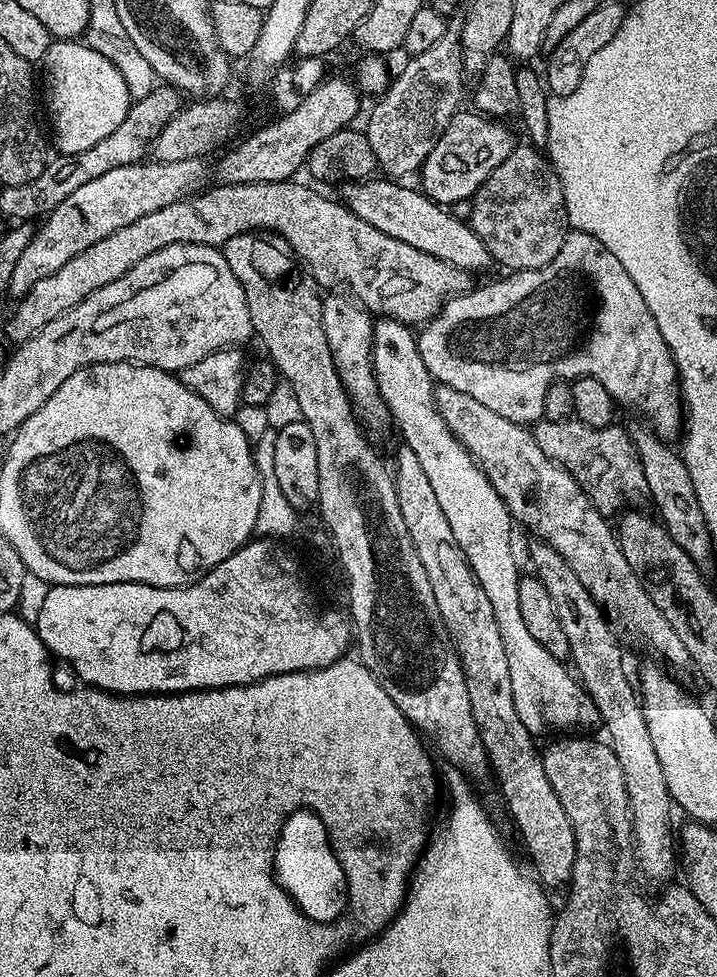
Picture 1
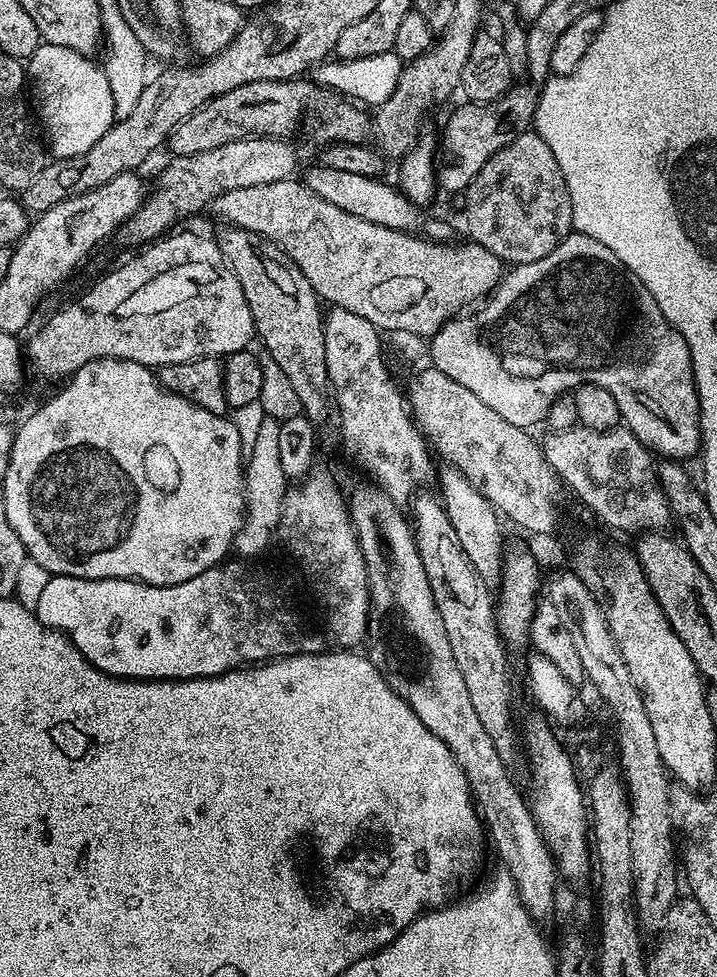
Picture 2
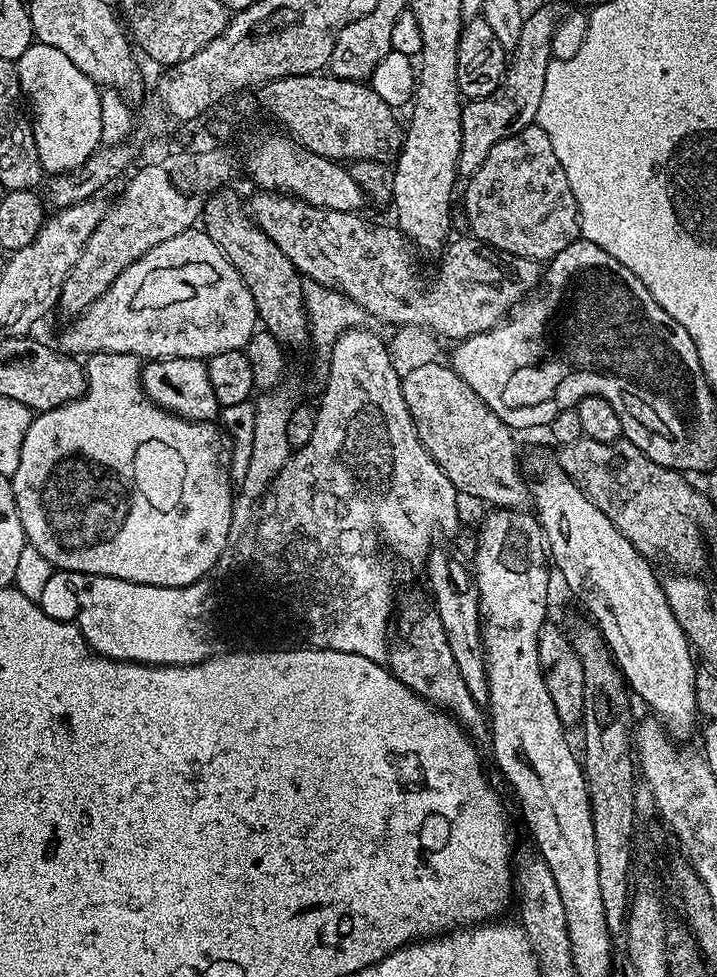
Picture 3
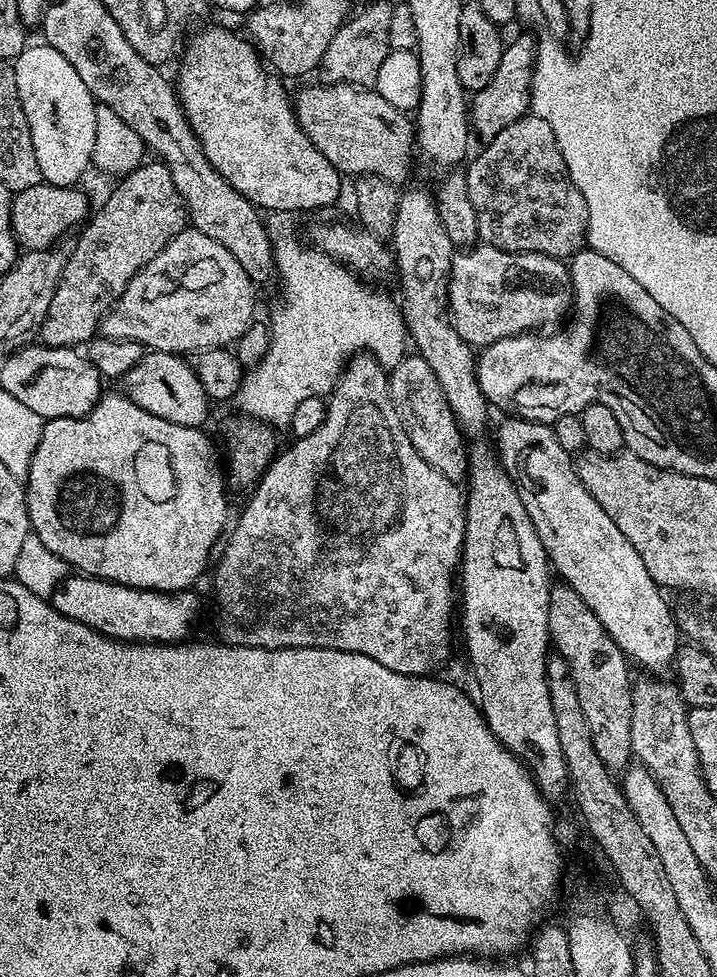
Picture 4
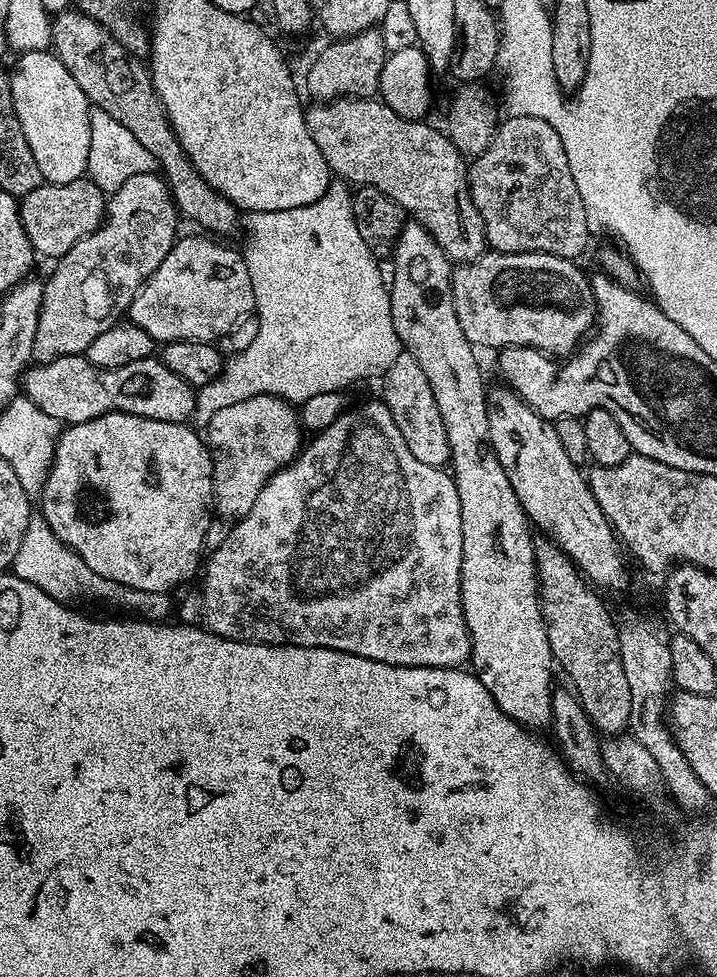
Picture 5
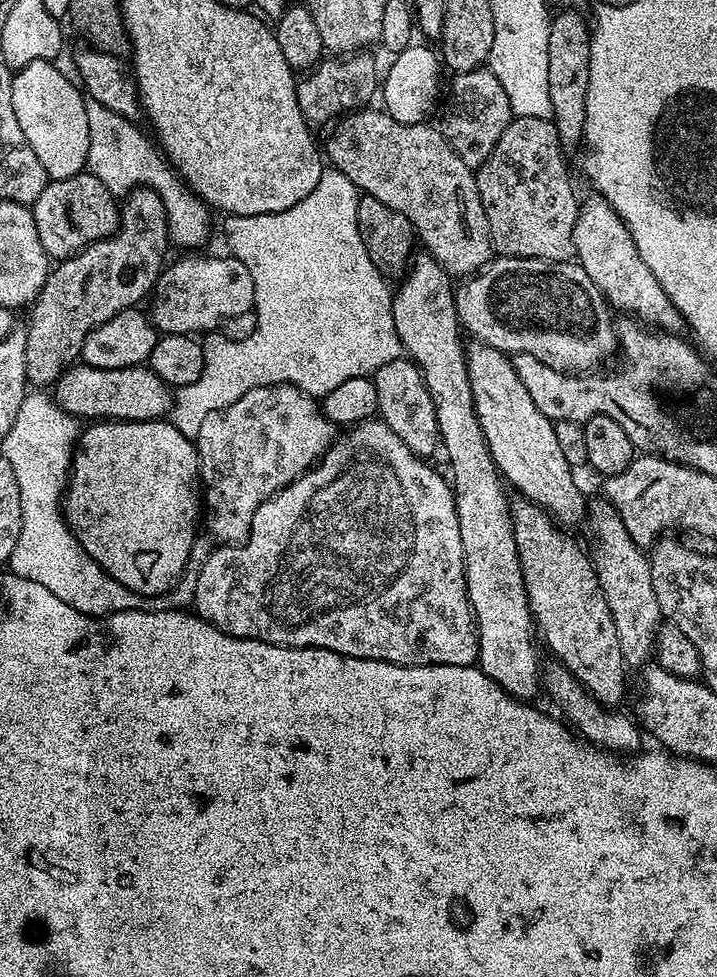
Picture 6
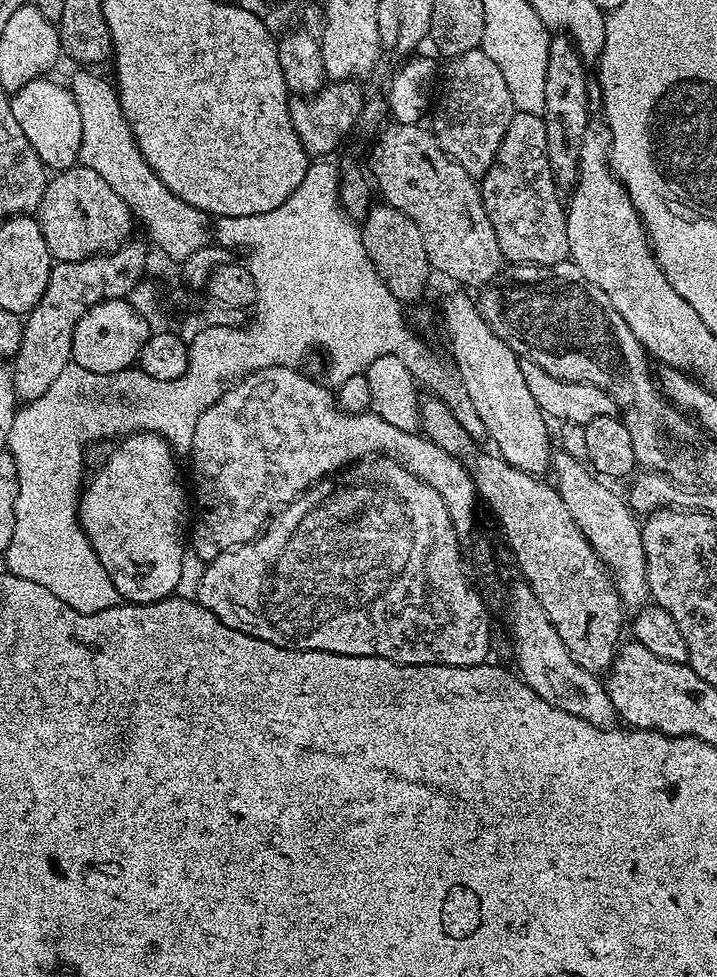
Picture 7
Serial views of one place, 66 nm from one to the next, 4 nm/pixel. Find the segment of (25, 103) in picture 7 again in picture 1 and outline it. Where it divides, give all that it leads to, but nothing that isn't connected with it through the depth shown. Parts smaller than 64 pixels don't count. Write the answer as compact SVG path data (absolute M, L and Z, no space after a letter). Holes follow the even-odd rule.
M53 39L44 55L42 67L48 71L44 80L48 83L48 108L52 111L52 128L56 131L57 153L73 156L82 150L90 150L90 146L102 142L102 138L114 134L114 130L122 126L122 118L126 118L128 109L132 107L134 101L132 95L128 93L126 78L122 78L118 66L114 66L110 58L106 58L98 50L89 48L87 43Z

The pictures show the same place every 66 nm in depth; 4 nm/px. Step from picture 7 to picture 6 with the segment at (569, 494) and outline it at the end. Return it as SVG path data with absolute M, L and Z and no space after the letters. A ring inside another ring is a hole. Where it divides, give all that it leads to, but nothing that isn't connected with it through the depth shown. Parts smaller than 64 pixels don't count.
M599 498L593 504L591 501L587 505L586 524L592 527L592 540L596 543L596 577L600 579L600 588L604 591L604 597L610 606L614 630L618 630L618 642L625 665L647 665L654 652L656 632L662 623L658 594L654 594L649 553L641 545L636 544L634 538L630 538L626 526L622 526L618 510L608 499Z

